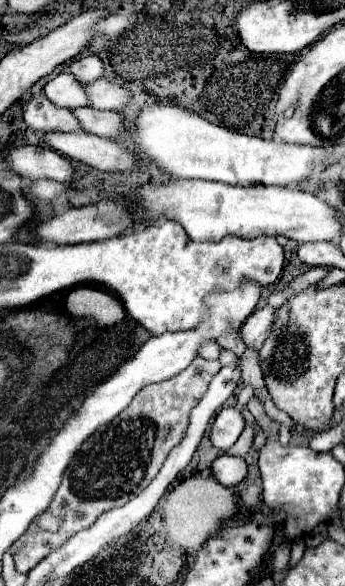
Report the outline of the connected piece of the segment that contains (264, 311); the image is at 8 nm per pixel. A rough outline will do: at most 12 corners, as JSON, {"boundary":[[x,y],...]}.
{"boundary":[[273,306],[257,308],[241,328],[241,340],[257,350],[277,318]]}

